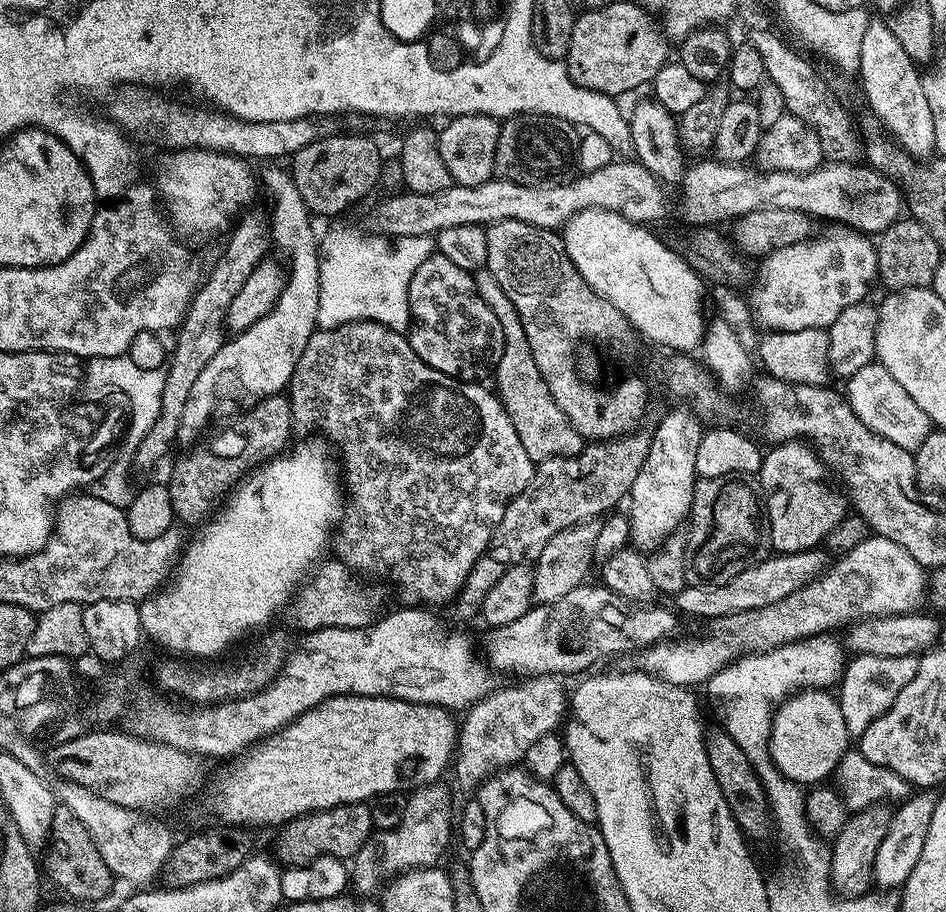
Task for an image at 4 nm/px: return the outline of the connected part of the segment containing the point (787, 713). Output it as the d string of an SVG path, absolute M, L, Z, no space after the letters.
M801 690L794 696L788 697L777 707L772 717L772 737L770 750L772 760L790 779L801 786L816 786L833 775L838 762L850 748L850 737L840 709L840 701L828 690Z

